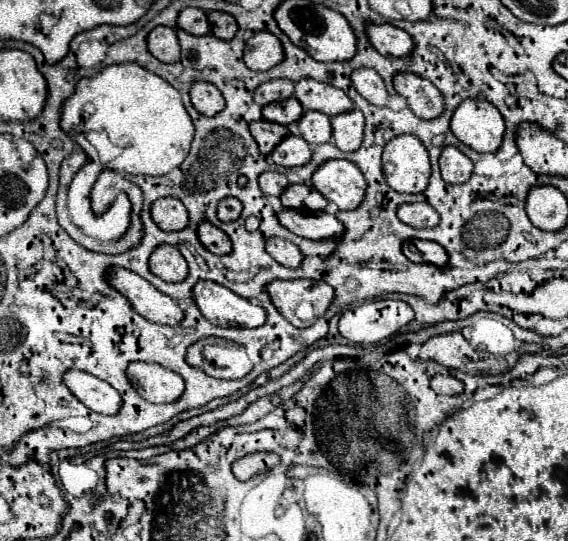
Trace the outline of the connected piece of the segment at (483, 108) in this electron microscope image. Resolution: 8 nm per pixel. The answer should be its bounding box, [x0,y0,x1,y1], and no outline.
[450,99,504,153]

